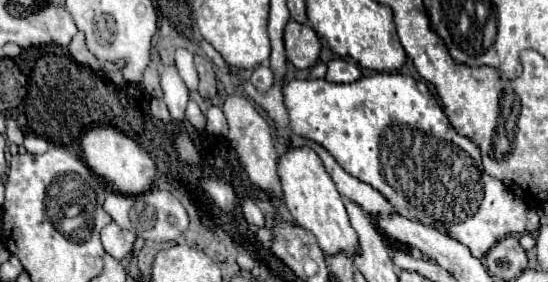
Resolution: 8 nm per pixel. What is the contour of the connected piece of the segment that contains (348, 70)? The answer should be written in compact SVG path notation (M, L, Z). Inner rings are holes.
M336 58L328 62L328 72L326 72L326 80L334 82L334 84L350 84L356 82L360 78L360 68L354 62Z

